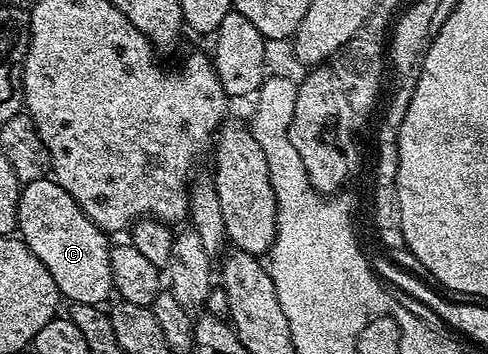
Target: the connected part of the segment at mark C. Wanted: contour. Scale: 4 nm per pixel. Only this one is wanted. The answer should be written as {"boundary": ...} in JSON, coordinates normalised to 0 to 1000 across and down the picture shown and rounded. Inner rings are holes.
{"boundary":[[[109,503],[76,506],[43,531],[33,653],[57,703],[82,726],[90,760],[107,771],[107,794],[115,794],[129,847],[209,862],[230,833],[230,686],[217,678],[223,675],[219,655],[205,650]]]}

